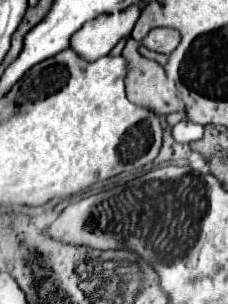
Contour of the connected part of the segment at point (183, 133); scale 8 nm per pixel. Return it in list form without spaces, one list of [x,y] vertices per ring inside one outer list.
[[[180,121],[178,125],[172,127],[172,137],[178,143],[192,143],[192,141],[198,141],[202,135],[204,135],[204,127],[198,123]]]

